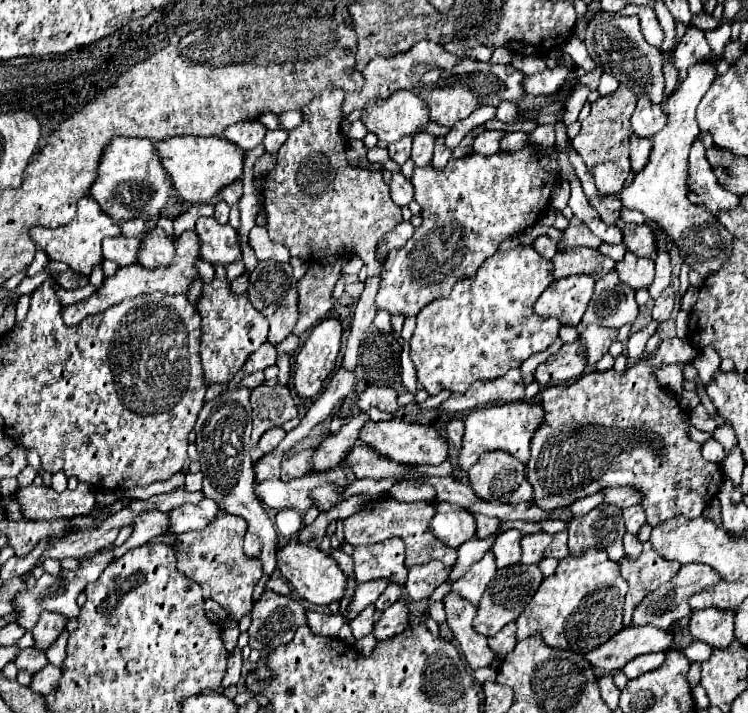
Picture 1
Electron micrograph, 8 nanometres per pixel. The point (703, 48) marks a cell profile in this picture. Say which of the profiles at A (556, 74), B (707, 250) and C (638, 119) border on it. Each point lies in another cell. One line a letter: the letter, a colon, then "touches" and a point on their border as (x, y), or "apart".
A: apart
B: touches (693, 65)
C: apart

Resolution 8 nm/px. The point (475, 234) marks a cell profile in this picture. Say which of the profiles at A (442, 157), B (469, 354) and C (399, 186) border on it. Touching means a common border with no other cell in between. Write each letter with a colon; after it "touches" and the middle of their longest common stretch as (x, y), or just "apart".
A: touches (437, 169)
B: touches (454, 284)
C: touches (413, 189)

